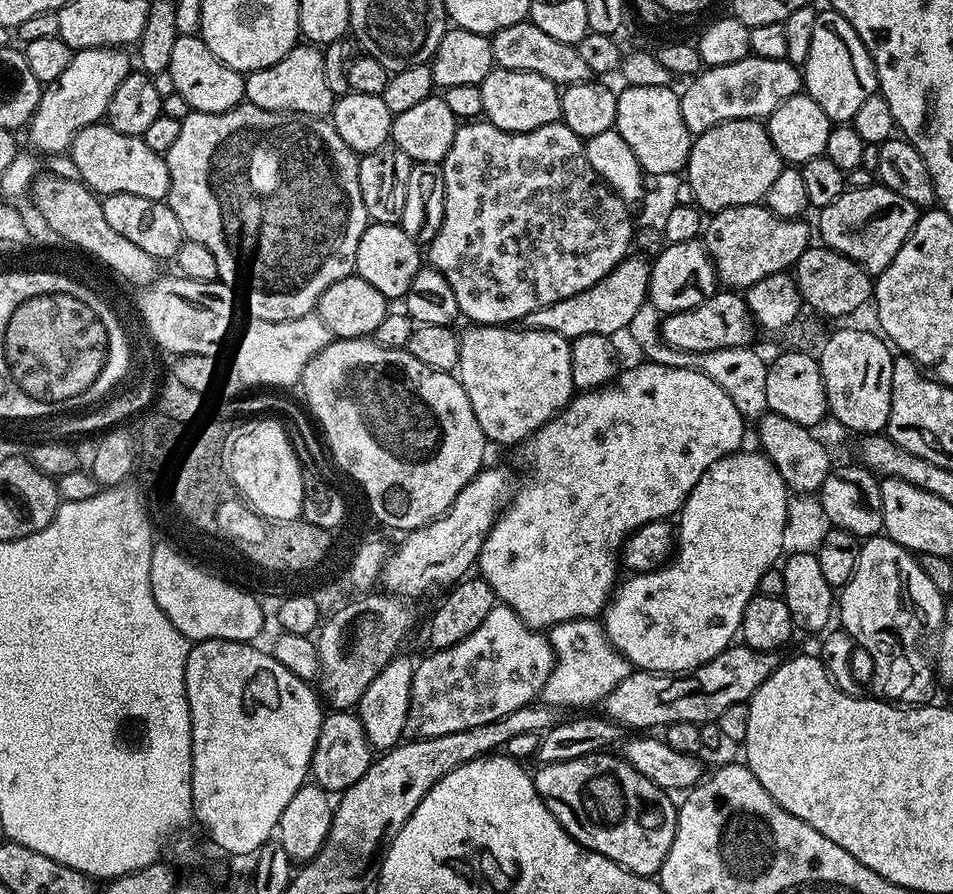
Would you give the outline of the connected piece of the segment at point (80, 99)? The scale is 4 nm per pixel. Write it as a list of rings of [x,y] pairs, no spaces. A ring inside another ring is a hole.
[[[119,48],[73,51],[70,66],[66,66],[62,75],[41,91],[38,110],[34,110],[26,125],[28,140],[38,151],[67,153],[78,130],[105,119],[114,90],[118,90],[130,71],[126,53],[127,51]]]

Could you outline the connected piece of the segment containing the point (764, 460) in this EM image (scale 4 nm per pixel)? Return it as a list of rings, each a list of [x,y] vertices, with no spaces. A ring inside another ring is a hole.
[[[741,450],[723,456],[709,467],[712,476],[702,474],[679,510],[680,525],[677,523],[674,528],[674,555],[663,568],[629,575],[629,580],[625,584],[623,581],[608,601],[602,613],[604,630],[633,669],[657,674],[687,674],[722,654],[722,650],[737,639],[742,614],[760,586],[760,564],[772,563],[768,556],[758,558],[752,554],[748,532],[740,522],[732,520],[728,492],[744,492],[744,484],[752,484],[752,500],[760,500],[760,492],[776,492],[776,500],[790,500],[790,489],[784,485],[782,474],[778,474],[763,451],[755,451]]]

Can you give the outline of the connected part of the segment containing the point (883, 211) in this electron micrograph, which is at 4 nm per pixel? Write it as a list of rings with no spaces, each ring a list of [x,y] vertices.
[[[873,182],[869,188],[848,188],[837,200],[830,202],[830,206],[819,209],[818,236],[824,239],[821,240],[823,247],[856,261],[875,278],[894,262],[894,254],[902,250],[902,242],[906,242],[914,230],[917,215],[914,202],[902,198],[902,194],[894,194],[894,190],[879,182]]]

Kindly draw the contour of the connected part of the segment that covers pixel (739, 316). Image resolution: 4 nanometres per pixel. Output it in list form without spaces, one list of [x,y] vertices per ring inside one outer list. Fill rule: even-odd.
[[[718,290],[702,306],[669,312],[660,321],[660,336],[670,347],[682,351],[702,352],[730,347],[749,347],[758,333],[758,325],[748,313],[748,304],[736,290]]]

